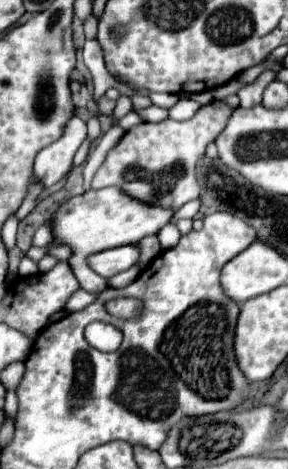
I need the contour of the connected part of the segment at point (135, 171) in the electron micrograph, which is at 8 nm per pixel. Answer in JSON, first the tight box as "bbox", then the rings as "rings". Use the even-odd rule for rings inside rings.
{"bbox":[92,101,232,211],"rings":[[[214,101],[188,119],[188,121],[172,121],[164,119],[160,123],[142,123],[124,133],[124,137],[114,145],[96,175],[92,177],[92,189],[102,187],[118,187],[132,199],[144,201],[148,205],[166,207],[178,211],[184,203],[196,199],[200,195],[200,187],[196,183],[196,161],[204,155],[204,149],[210,141],[218,137],[224,129],[232,109]]]}

